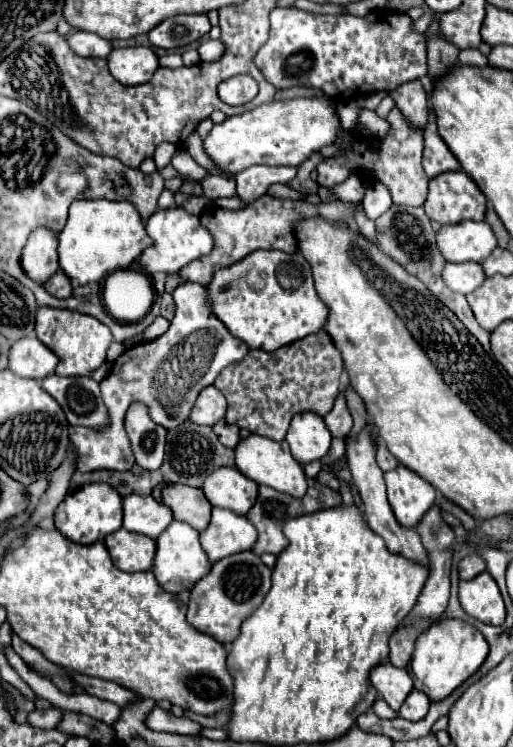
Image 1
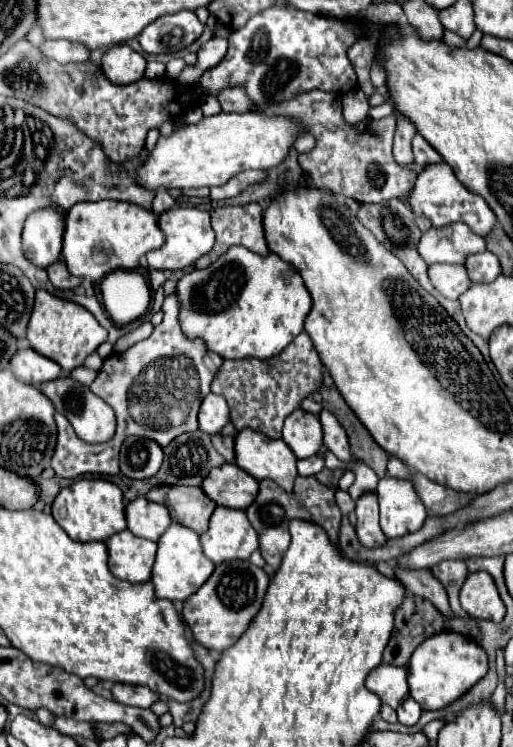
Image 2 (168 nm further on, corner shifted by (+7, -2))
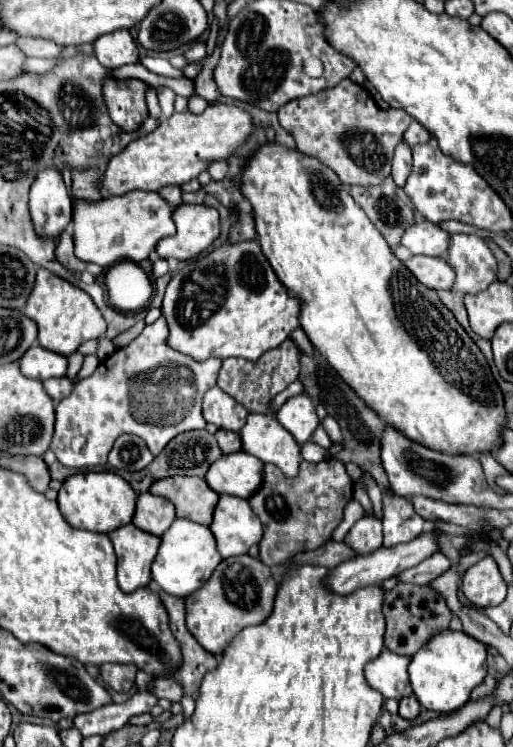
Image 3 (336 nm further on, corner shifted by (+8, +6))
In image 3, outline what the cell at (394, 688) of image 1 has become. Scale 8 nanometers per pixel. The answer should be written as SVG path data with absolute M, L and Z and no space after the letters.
M384 649L376 659L372 659L364 673L366 673L366 681L370 683L370 687L378 689L384 699L402 699L406 695L412 695L412 687L408 681L408 663L410 657L400 657L396 653L388 653L388 649Z

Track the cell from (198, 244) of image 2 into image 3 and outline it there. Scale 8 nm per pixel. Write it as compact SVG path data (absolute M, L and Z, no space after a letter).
M182 203L174 209L172 221L178 229L176 235L160 239L156 245L156 253L162 259L192 259L206 251L220 235L218 211L214 207Z

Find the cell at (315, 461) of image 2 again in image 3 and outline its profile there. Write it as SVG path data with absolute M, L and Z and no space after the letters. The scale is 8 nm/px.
M308 441L302 445L302 459L308 463L320 463L328 457L328 451L322 449L320 445L316 445L314 441Z

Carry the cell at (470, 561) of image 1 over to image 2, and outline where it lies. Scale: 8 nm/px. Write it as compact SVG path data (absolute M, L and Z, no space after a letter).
M441 561L441 565L435 565L431 567L431 573L433 577L437 577L443 587L447 589L449 593L449 603L451 603L451 609L456 616L462 619L468 619L470 616L461 609L461 604L459 601L459 589L467 577L467 567L463 561Z

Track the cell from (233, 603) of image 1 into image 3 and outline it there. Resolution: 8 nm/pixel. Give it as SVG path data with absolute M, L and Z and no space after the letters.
M250 555L222 559L212 577L196 593L186 597L186 627L206 651L222 653L226 643L244 627L258 625L270 615L276 587L278 583L274 581L270 567L260 559Z

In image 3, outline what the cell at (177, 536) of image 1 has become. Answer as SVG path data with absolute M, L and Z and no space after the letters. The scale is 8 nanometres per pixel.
M176 519L162 535L162 545L152 563L152 579L162 591L176 597L188 597L212 575L212 569L216 569L220 561L222 557L216 553L212 531L206 525L188 519Z

